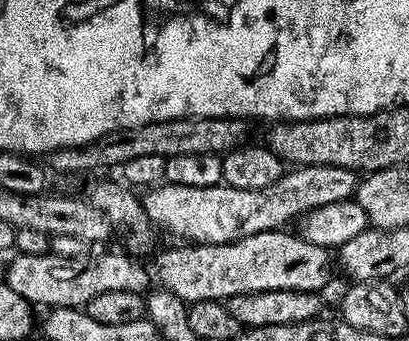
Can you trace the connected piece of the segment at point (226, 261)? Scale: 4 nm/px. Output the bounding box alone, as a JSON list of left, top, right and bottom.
[158,230,333,306]

